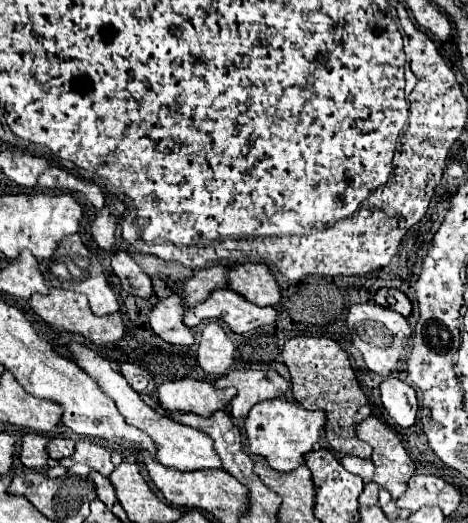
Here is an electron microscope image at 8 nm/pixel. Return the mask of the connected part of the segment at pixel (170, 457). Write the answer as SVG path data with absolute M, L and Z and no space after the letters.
M69 341L69 343L65 345L65 349L67 349L69 355L73 357L73 361L75 361L83 371L87 371L87 373L93 377L93 381L99 383L99 387L103 389L103 393L109 395L109 397L115 401L115 405L117 405L119 413L125 417L125 421L127 421L129 425L133 425L133 427L145 431L145 433L153 439L153 443L155 443L155 447L157 447L157 459L159 459L163 465L175 467L175 469L181 469L181 471L221 467L221 459L217 457L217 453L215 453L215 449L213 449L213 439L209 439L207 433L203 433L201 429L193 429L193 427L187 427L187 425L183 425L183 423L177 423L177 421L173 421L173 419L169 419L169 417L159 415L153 407L149 407L149 405L141 399L141 393L137 393L137 391L127 383L127 379L125 379L119 371L115 371L115 369L111 367L111 361L109 361L107 357L95 353L93 349L89 349L87 345L77 343L77 341Z

